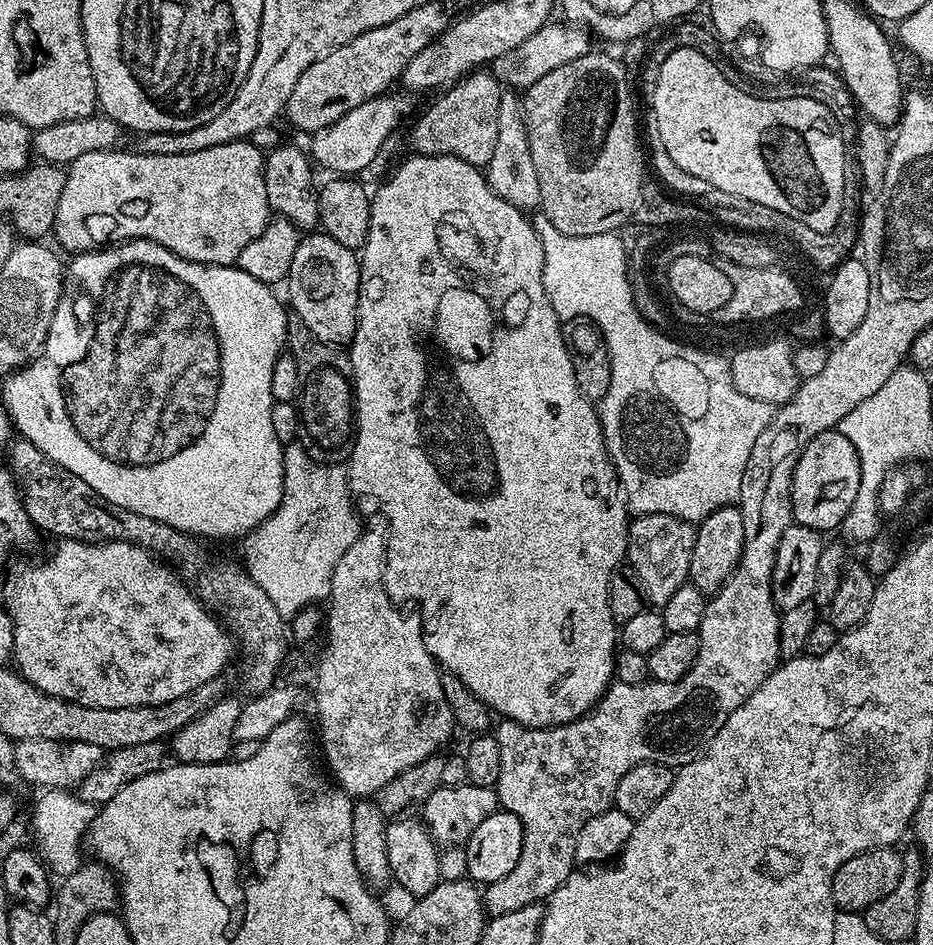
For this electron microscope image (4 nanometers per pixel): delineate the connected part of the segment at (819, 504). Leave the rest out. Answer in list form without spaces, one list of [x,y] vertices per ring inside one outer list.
[[[837,430],[823,432],[814,437],[802,450],[798,458],[798,466],[792,475],[792,518],[795,523],[810,526],[814,531],[828,534],[828,531],[839,529],[845,514],[850,510],[854,498],[858,495],[860,485],[860,463],[858,450],[854,450],[854,442]]]

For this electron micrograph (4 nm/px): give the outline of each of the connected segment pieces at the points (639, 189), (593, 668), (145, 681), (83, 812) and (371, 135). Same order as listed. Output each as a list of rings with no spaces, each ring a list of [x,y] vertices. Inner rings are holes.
[[[590,50],[582,58],[574,58],[574,62],[566,62],[566,66],[558,66],[558,70],[550,70],[546,78],[538,78],[523,93],[524,121],[530,138],[530,158],[534,158],[534,170],[538,170],[538,182],[540,183],[540,207],[539,211],[554,226],[554,230],[562,230],[562,234],[571,236],[589,236],[590,234],[606,234],[623,229],[627,220],[631,221],[636,214],[636,206],[642,199],[642,193],[646,188],[644,183],[644,164],[646,168],[646,152],[640,149],[642,144],[642,132],[636,129],[636,104],[632,101],[632,88],[628,85],[628,72],[612,56],[604,52]]]
[[[408,154],[408,157],[393,170],[392,177],[377,192],[374,192],[370,206],[370,230],[363,248],[359,249],[358,252],[360,257],[358,322],[356,323],[356,333],[350,345],[350,351],[352,351],[350,379],[354,389],[354,439],[352,456],[346,462],[346,471],[348,473],[348,489],[351,490],[353,497],[361,505],[364,503],[366,507],[381,512],[388,519],[388,528],[386,527],[388,549],[384,563],[384,589],[397,606],[408,606],[404,604],[410,603],[411,600],[420,604],[418,615],[426,642],[426,650],[430,650],[437,665],[445,673],[457,676],[497,717],[513,720],[527,728],[553,728],[574,722],[579,716],[585,716],[601,700],[604,693],[607,692],[609,684],[613,683],[618,651],[618,625],[610,614],[608,591],[610,590],[610,578],[614,574],[614,570],[621,567],[628,551],[630,513],[624,488],[620,485],[616,468],[612,464],[612,460],[608,456],[608,448],[604,444],[604,431],[600,425],[600,413],[597,405],[593,401],[587,400],[582,394],[582,390],[578,390],[578,382],[574,378],[574,362],[564,341],[561,317],[557,316],[554,306],[550,302],[550,298],[546,298],[546,290],[542,286],[544,255],[542,254],[540,235],[536,233],[535,223],[531,219],[527,220],[524,216],[527,215],[521,209],[515,208],[513,204],[506,202],[494,192],[488,185],[487,175],[481,169],[457,156]]]
[[[61,539],[59,543],[60,545],[45,560],[40,560],[37,564],[28,564],[25,568],[14,569],[4,584],[3,607],[12,619],[12,656],[14,661],[16,660],[15,667],[34,687],[50,696],[57,696],[82,706],[133,708],[174,702],[174,698],[188,696],[190,690],[198,690],[202,682],[210,682],[225,671],[223,668],[232,656],[232,644],[234,648],[233,637],[226,631],[225,625],[196,599],[196,593],[165,561],[153,556],[145,548],[121,540],[89,542]]]
[[[48,790],[43,794],[45,796],[37,802],[36,813],[32,816],[33,822],[36,823],[36,829],[32,832],[33,838],[36,839],[34,848],[49,873],[53,877],[63,878],[74,874],[81,866],[80,844],[82,848],[98,808],[90,802],[82,802],[78,794],[68,790]]]
[[[385,94],[375,96],[370,102],[362,102],[362,106],[354,106],[350,114],[342,114],[338,122],[326,126],[321,132],[311,137],[310,156],[317,165],[329,168],[332,174],[360,174],[372,164],[372,159],[380,152],[380,147],[392,136],[392,131],[404,120],[404,115],[412,108],[412,100],[408,96],[392,96]]]

